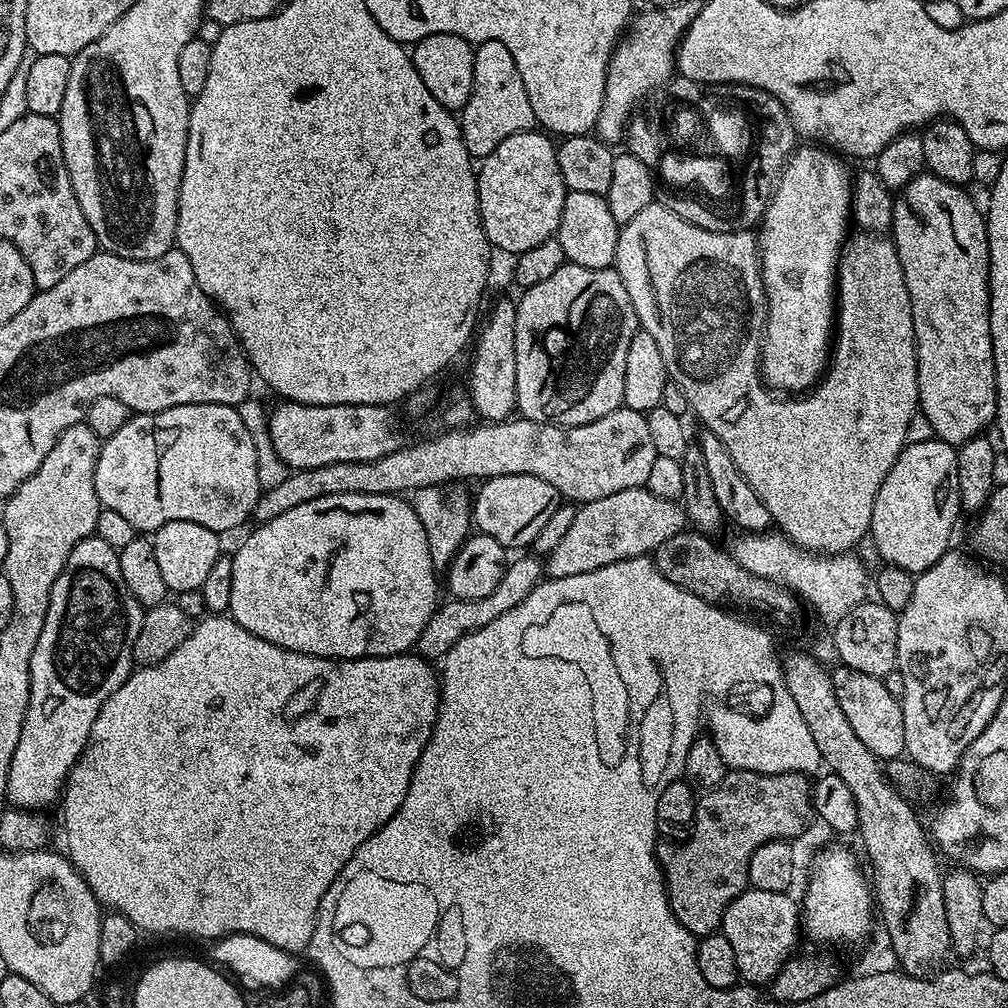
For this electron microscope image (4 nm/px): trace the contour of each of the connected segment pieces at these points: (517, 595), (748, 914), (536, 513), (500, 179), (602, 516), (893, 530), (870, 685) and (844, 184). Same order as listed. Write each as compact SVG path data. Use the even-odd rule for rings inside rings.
M532 554L517 556L520 557L513 564L511 561L505 567L504 577L498 582L498 586L494 586L494 590L490 590L490 594L486 594L486 598L470 598L469 600L448 598L445 604L443 601L437 607L436 611L432 613L430 622L426 622L426 626L422 626L422 634L414 645L415 651L423 659L429 662L443 661L450 646L454 646L454 642L458 642L458 638L462 638L482 626L490 626L490 622L494 622L494 618L502 618L502 614L506 614L506 610L514 610L514 606L518 606L518 602L522 602L526 598L526 594L534 591L542 579L541 561Z
M749 887L738 898L730 902L724 911L722 931L726 942L734 950L734 962L738 962L740 980L748 986L767 986L782 970L787 960L792 959L797 951L796 943L802 940L802 908L799 903L791 900L788 892L775 892L774 890L758 890Z
M530 474L492 476L489 480L483 481L479 487L476 496L474 492L474 499L472 500L472 518L475 527L483 535L497 540L506 550L512 550L512 548L520 548L516 550L527 549L532 540L538 538L539 532L542 531L542 525L551 518L554 510L562 503L560 492L554 490L554 486L550 486L550 482L542 482L542 478L534 478Z
M540 130L510 134L498 150L479 161L476 193L482 226L493 249L519 254L555 237L566 189L558 170L557 145L551 139Z
M647 487L618 490L618 494L609 494L606 498L598 498L594 502L577 507L569 532L546 557L546 572L551 578L570 578L570 574L586 574L590 570L598 570L614 562L622 562L635 556L648 556L655 553L656 548L666 542L666 538L674 538L674 534L685 531L685 528L683 503L658 498L658 494L649 492Z
M931 439L922 442L907 443L898 454L894 466L890 466L890 474L882 482L878 490L878 498L874 498L874 514L870 540L876 543L884 564L893 564L902 570L919 574L925 572L944 552L949 551L952 540L952 527L956 524L956 515L961 515L958 488L957 449L944 440Z
M843 666L833 667L831 673L834 694L838 694L838 706L842 706L842 714L846 714L850 727L854 734L858 734L862 746L866 746L866 750L870 750L870 754L874 754L881 762L903 757L906 730L902 722L902 706L894 694L889 694L886 690L883 679Z
M804 146L797 147L796 151L792 153L792 157L784 163L784 169L780 172L780 180L776 183L776 191L772 194L772 200L766 206L764 211L764 217L760 219L758 225L758 251L760 253L760 277L764 283L764 293L768 299L768 320L764 323L764 343L759 345L758 352L760 352L760 357L758 357L758 363L760 365L760 374L763 383L767 385L769 389L777 390L776 388L781 388L781 393L784 394L804 394L809 390L816 387L820 383L820 377L824 375L829 363L830 363L830 353L834 347L834 313L838 308L838 265L840 262L841 255L846 247L846 241L849 239L850 231L848 232L848 224L850 228L850 221L852 220L852 181L854 179L853 173L850 171L848 173L848 168L843 164L845 161L841 159L839 155L833 154L831 151L825 150L820 146L808 146L812 148L804 148Z

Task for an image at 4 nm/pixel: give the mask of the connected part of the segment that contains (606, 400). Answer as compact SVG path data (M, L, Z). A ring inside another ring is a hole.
M564 263L550 278L519 293L514 358L518 362L516 406L526 420L543 424L585 424L606 418L624 402L626 350L638 330L636 311L615 267L587 268Z

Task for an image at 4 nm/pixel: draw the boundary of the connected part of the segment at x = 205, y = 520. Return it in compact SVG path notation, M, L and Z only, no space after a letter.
M191 404L190 406L174 406L170 410L161 412L142 412L129 415L126 426L118 430L109 440L103 441L100 446L100 457L94 470L94 486L101 505L122 514L130 521L130 526L136 528L137 533L151 534L158 531L166 522L198 522L198 526L206 526L218 534L225 534L231 528L244 524L256 511L256 503L261 490L257 477L257 459L255 457L254 440L249 430L242 424L237 409L230 404Z

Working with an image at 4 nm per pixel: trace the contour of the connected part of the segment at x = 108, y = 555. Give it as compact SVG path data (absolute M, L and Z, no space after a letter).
M93 534L70 550L70 558L66 558L66 566L52 587L42 638L38 638L38 646L34 646L34 658L30 658L30 702L18 747L14 749L14 758L10 758L8 767L6 800L11 807L48 810L44 808L61 799L68 774L90 738L98 710L102 710L106 698L110 698L110 694L114 694L134 671L132 647L134 638L138 638L138 630L142 630L144 613L145 609L130 594L126 582L122 582L117 549L106 546L106 542Z

